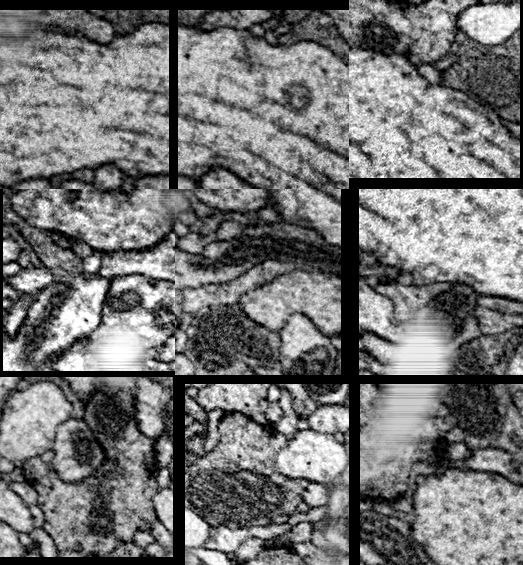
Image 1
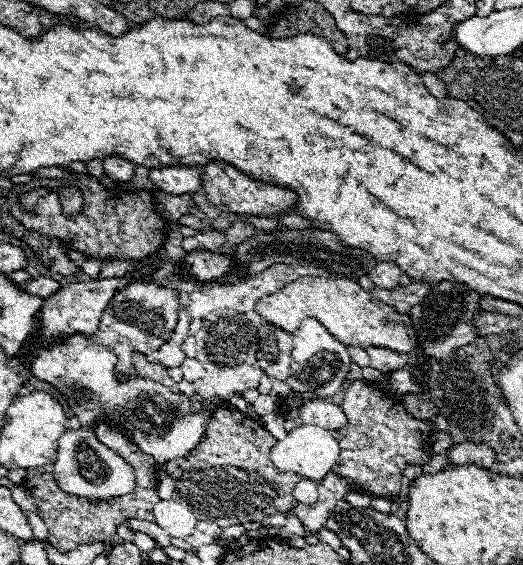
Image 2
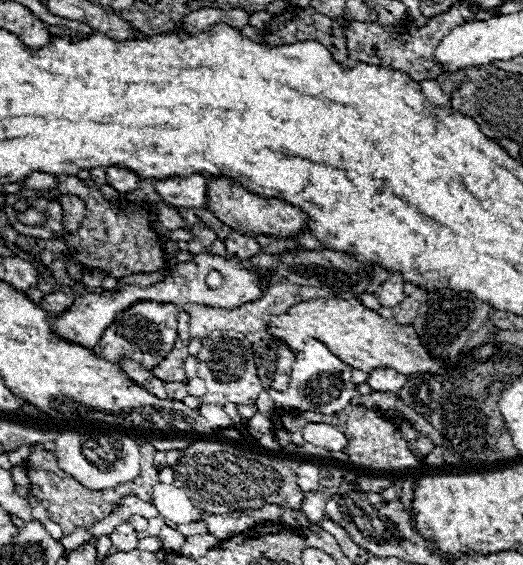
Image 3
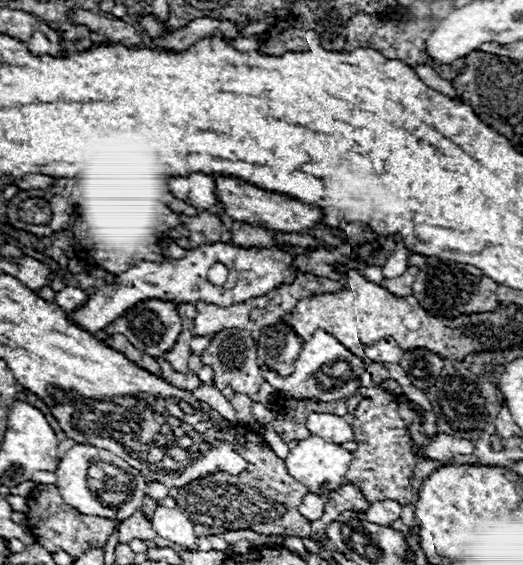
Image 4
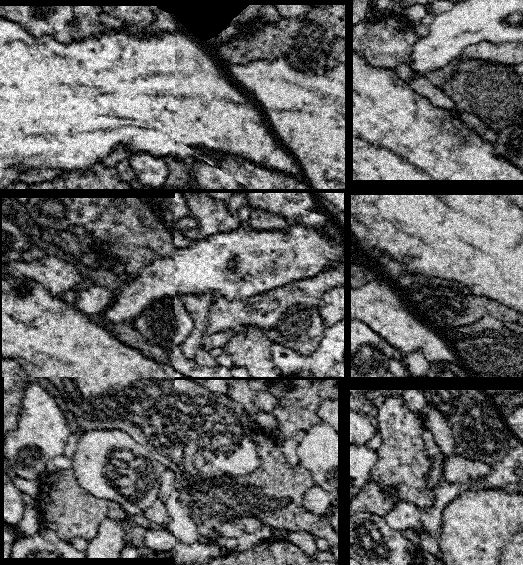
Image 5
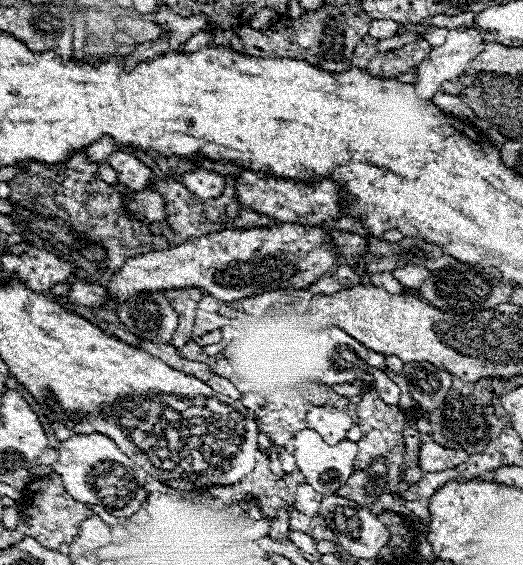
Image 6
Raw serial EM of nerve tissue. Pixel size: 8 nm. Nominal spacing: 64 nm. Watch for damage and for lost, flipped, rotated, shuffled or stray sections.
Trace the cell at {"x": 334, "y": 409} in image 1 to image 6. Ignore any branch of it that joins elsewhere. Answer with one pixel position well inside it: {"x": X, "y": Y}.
{"x": 333, "y": 425}

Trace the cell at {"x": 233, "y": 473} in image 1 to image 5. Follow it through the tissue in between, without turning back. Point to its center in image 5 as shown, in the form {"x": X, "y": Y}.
{"x": 275, "y": 492}

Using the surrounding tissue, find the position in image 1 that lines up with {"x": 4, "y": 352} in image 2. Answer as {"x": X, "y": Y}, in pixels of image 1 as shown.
{"x": 7, "y": 346}

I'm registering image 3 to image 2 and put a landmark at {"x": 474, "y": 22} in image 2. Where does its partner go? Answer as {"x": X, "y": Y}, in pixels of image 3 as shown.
{"x": 474, "y": 29}

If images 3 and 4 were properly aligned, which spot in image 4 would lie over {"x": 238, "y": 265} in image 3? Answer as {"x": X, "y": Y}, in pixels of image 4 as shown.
{"x": 242, "y": 258}

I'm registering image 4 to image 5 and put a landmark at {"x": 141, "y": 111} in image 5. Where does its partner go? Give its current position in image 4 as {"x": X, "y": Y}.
{"x": 142, "y": 132}

